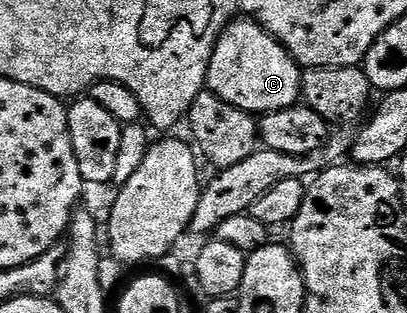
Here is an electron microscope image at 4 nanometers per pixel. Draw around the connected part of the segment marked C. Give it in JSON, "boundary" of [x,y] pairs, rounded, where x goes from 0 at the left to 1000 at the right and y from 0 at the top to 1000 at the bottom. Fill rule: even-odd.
{"boundary":[[[572,61],[526,147],[511,214],[509,291],[585,351],[656,364],[730,342],[742,307],[742,220],[686,131],[634,67]]]}

